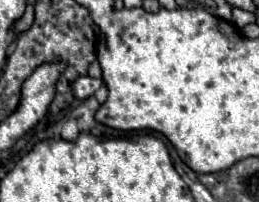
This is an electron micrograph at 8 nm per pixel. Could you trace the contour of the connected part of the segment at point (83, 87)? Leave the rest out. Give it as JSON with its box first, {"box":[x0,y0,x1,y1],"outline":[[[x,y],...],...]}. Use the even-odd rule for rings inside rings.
{"box":[73,76,103,100],"outline":[[[81,76],[73,82],[73,94],[75,94],[75,98],[85,100],[85,98],[93,96],[95,90],[99,90],[101,86],[103,86],[103,80],[97,80],[91,76]]]}

